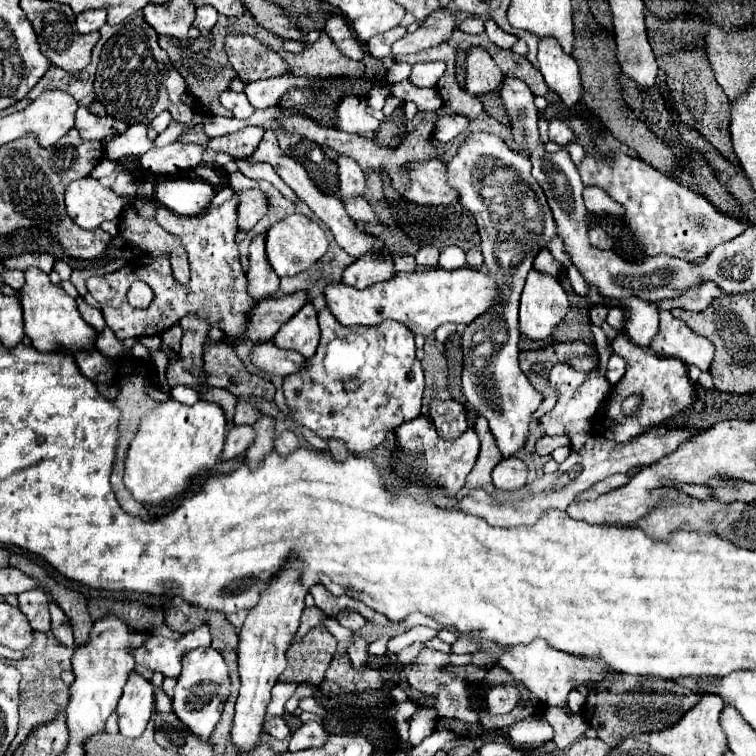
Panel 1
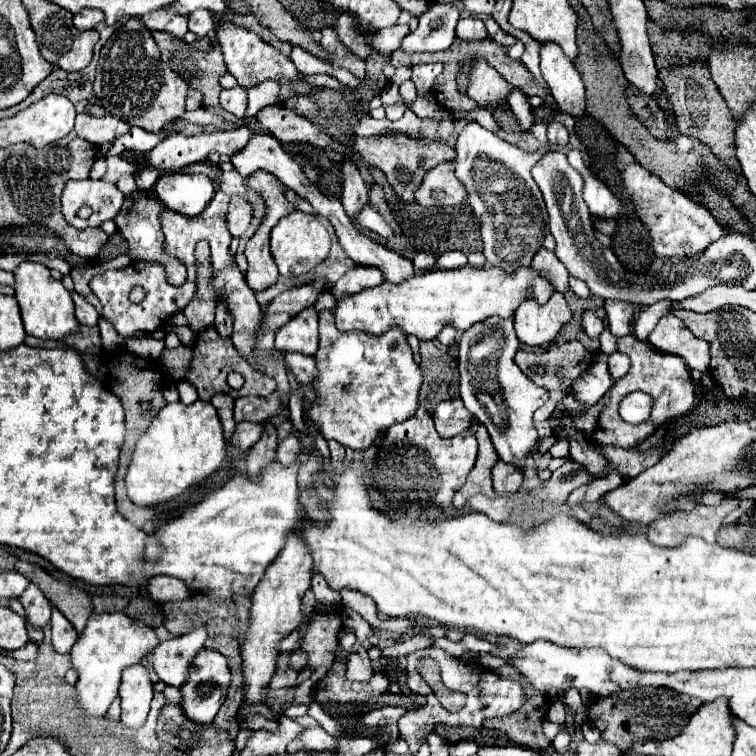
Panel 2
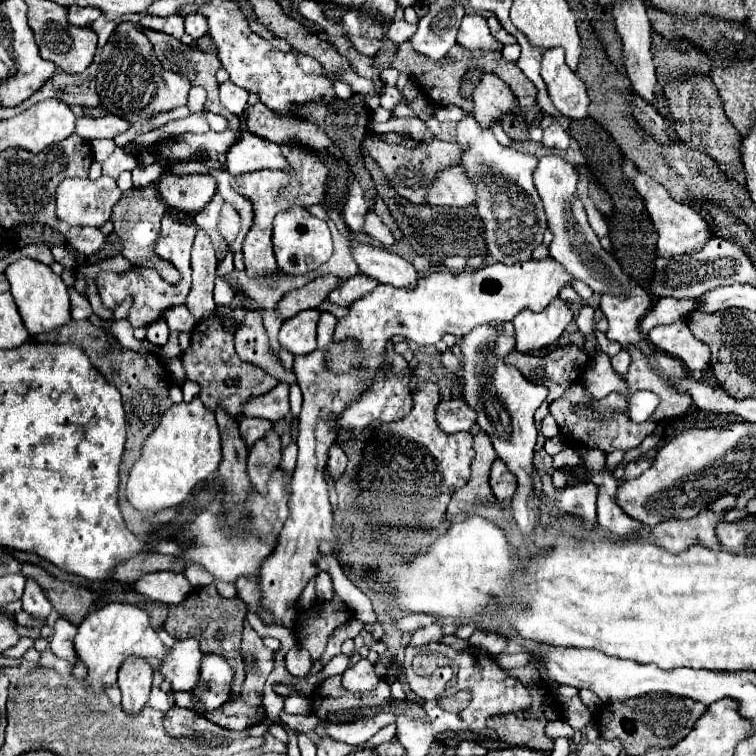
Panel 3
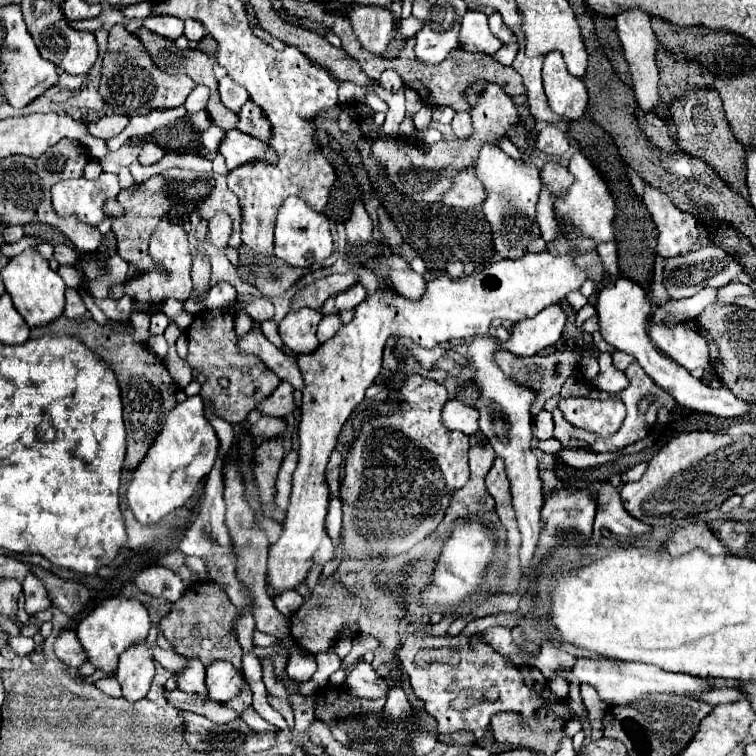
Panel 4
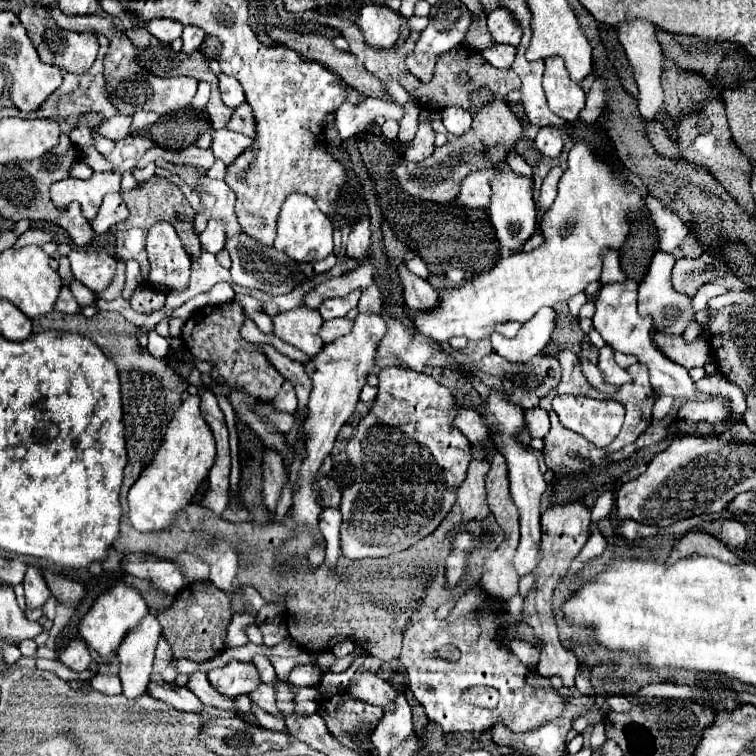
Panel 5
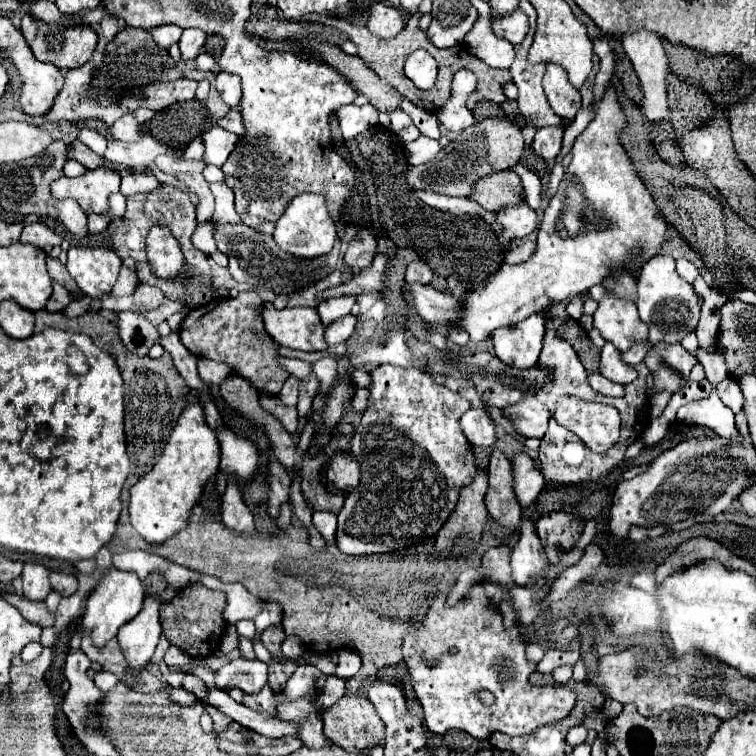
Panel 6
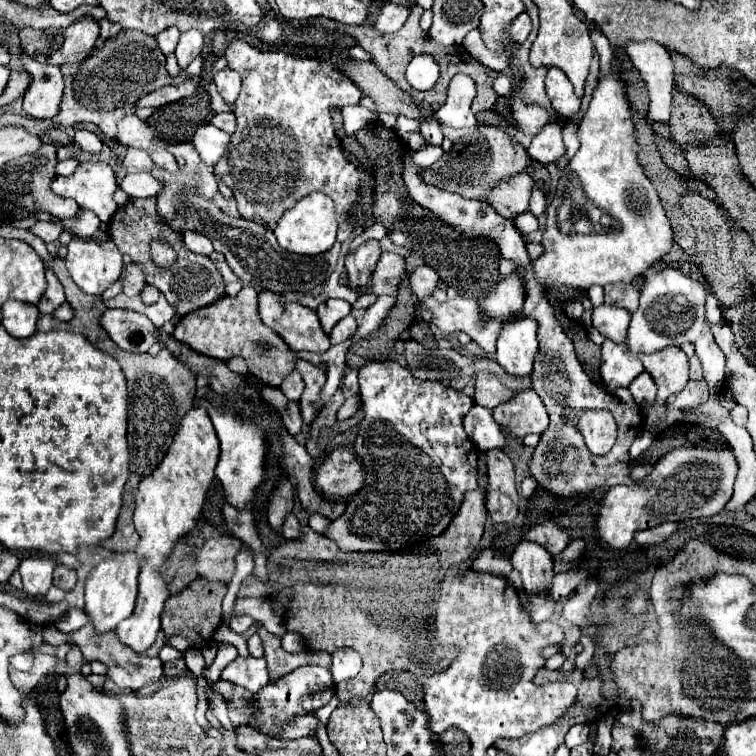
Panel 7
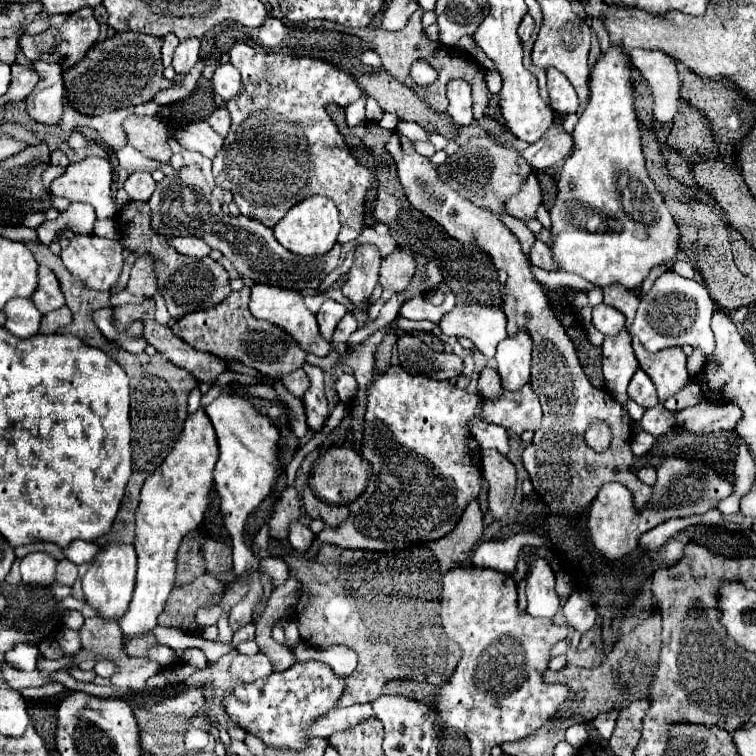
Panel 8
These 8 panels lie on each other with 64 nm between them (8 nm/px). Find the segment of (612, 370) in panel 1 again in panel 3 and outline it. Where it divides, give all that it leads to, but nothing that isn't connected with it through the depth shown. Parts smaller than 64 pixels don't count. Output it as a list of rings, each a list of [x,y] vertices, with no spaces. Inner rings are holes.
[[[622,350],[620,354],[612,356],[612,366],[614,366],[614,370],[616,370],[618,374],[626,374],[626,370],[628,370],[628,366],[630,366],[630,354],[628,354],[626,350]]]

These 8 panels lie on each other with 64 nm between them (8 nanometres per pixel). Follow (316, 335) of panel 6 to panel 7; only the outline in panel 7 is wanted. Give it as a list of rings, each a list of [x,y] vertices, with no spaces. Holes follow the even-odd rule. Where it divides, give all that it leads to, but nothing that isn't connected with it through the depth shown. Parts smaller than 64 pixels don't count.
[[[262,290],[262,292],[258,292],[258,314],[260,314],[260,320],[266,326],[270,326],[272,330],[276,330],[284,338],[284,342],[296,352],[298,350],[308,350],[308,352],[322,354],[330,348],[330,340],[324,334],[316,312],[302,306],[300,302],[280,302],[280,296],[276,292]]]

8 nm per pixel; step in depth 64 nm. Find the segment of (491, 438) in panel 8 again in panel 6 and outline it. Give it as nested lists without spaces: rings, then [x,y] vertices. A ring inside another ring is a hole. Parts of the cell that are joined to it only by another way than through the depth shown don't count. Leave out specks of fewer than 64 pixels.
[[[484,406],[470,408],[460,418],[460,426],[470,444],[474,444],[474,446],[494,446],[496,444],[494,420],[492,420],[488,408],[484,408]]]

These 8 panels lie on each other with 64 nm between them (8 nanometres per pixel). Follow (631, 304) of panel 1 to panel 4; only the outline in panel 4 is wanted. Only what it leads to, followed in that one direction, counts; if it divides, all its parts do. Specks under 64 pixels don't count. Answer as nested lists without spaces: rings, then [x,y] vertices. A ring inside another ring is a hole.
[[[704,288],[704,290],[700,290],[698,294],[694,294],[692,298],[676,300],[676,302],[664,306],[664,308],[658,308],[658,310],[654,312],[652,324],[662,324],[668,314],[672,314],[678,322],[680,322],[680,320],[682,320],[682,322],[694,320],[696,316],[700,316],[700,312],[702,312],[706,306],[714,304],[716,294],[718,294],[718,290],[714,290],[714,288]]]

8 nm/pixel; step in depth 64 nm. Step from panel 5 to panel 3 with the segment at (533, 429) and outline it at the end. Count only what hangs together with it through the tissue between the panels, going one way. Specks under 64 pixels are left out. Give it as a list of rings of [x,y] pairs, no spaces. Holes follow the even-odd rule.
[[[550,414],[542,418],[542,422],[540,422],[540,432],[542,432],[542,436],[544,436],[544,438],[552,438],[552,436],[556,436],[556,434],[558,434],[556,420],[554,420]]]

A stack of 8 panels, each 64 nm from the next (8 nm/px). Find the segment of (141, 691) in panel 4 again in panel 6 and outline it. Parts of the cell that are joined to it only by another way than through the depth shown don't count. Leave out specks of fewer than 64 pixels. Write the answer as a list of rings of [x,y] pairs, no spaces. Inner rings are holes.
[[[146,592],[144,608],[118,632],[118,642],[124,650],[126,660],[134,668],[142,668],[150,662],[158,638],[162,634],[160,626],[160,598],[158,594]]]

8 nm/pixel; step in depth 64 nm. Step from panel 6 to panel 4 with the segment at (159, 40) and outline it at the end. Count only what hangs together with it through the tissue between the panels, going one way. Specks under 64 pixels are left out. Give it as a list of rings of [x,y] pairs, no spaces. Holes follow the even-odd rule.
[[[150,16],[144,20],[144,26],[150,32],[168,40],[176,40],[184,32],[184,20],[178,20],[174,16]]]

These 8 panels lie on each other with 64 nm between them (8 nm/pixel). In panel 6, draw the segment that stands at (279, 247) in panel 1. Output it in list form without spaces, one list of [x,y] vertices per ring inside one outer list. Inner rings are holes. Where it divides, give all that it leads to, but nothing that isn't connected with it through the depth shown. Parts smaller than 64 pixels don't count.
[[[318,194],[296,196],[286,208],[286,212],[280,216],[274,230],[274,240],[284,252],[290,252],[300,258],[316,258],[316,256],[328,254],[336,240],[336,226],[334,226],[334,220],[330,218],[324,196],[318,196]]]

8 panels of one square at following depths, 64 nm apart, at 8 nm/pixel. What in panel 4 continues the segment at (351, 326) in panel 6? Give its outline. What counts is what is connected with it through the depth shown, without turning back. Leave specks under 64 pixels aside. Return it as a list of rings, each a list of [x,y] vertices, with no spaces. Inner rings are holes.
[[[324,316],[318,326],[318,340],[326,342],[328,338],[332,338],[338,332],[341,325],[342,321],[338,316]]]

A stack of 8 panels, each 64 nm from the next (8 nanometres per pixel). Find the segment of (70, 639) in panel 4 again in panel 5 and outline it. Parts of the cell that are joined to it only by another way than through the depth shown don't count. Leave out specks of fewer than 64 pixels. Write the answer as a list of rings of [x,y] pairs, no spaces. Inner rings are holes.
[[[78,640],[68,642],[68,646],[60,652],[60,660],[64,666],[68,666],[74,672],[84,672],[92,662],[90,652],[86,650],[84,642],[78,642]]]

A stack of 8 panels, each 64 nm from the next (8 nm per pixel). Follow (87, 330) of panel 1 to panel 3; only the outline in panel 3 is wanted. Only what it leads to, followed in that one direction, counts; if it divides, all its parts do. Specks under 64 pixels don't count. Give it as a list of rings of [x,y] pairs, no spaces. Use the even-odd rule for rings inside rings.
[[[20,258],[6,268],[6,276],[10,282],[10,292],[14,296],[18,312],[30,334],[54,330],[70,320],[68,288],[62,282],[62,278],[50,270],[50,266],[32,258]]]

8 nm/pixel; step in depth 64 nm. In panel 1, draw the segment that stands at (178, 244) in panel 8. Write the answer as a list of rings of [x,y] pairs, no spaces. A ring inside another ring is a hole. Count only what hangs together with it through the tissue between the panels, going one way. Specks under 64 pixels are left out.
[[[258,190],[240,192],[240,208],[238,208],[238,230],[248,232],[268,210],[266,198]]]

